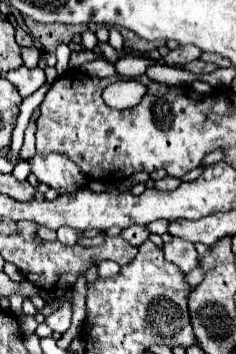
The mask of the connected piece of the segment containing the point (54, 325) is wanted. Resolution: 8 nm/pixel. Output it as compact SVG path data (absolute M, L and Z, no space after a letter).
M71 291L65 292L64 296L60 299L58 309L46 317L45 323L54 331L65 333L71 326L72 310L71 302L73 295Z

